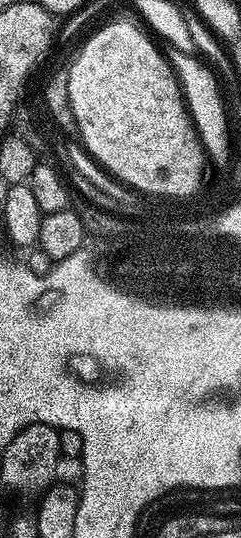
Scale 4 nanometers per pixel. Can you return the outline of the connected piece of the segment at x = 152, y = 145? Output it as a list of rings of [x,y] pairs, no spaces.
[[[107,23],[96,35],[88,37],[87,44],[80,49],[79,56],[75,59],[75,64],[71,63],[69,67],[68,99],[75,99],[72,115],[79,115],[79,123],[83,123],[83,135],[87,135],[87,143],[91,143],[93,157],[103,159],[105,169],[118,182],[137,185],[148,193],[184,194],[197,182],[198,153],[201,150],[198,133],[190,113],[185,109],[183,91],[175,78],[175,71],[168,66],[162,50],[157,45],[155,48],[156,40],[142,26],[139,27],[134,27],[131,23]]]

